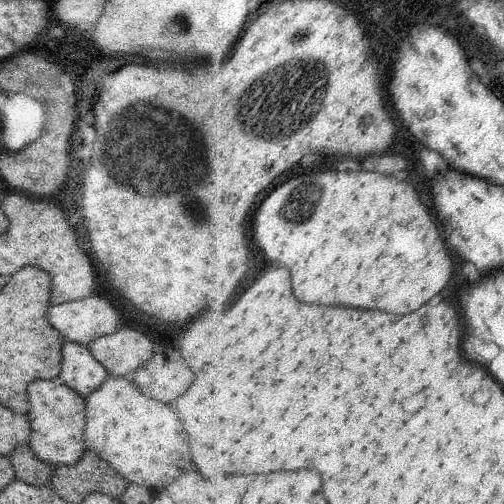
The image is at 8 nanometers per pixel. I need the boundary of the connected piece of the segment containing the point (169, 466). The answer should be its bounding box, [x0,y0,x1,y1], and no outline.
[85,377,193,494]

